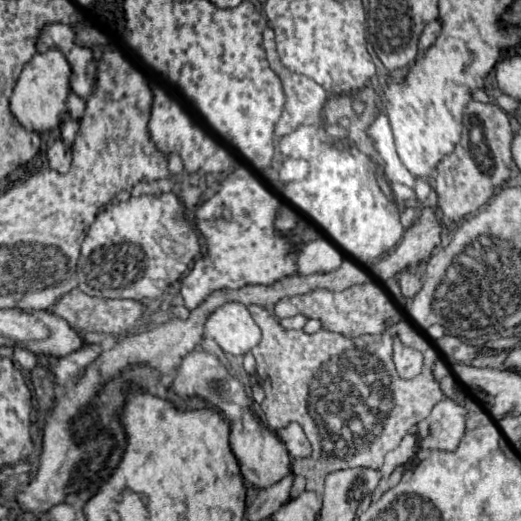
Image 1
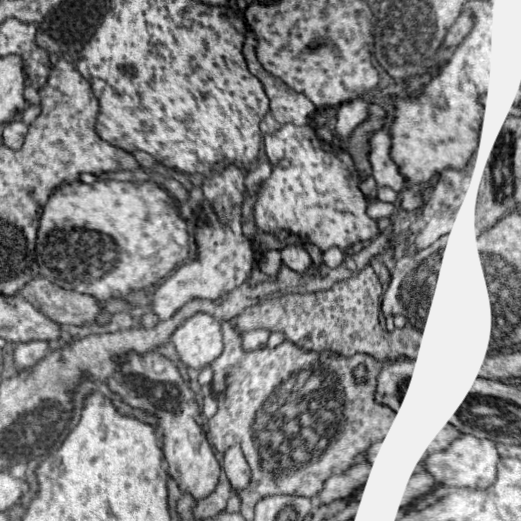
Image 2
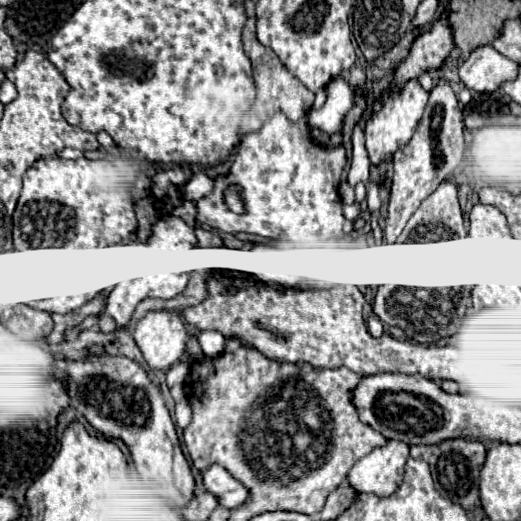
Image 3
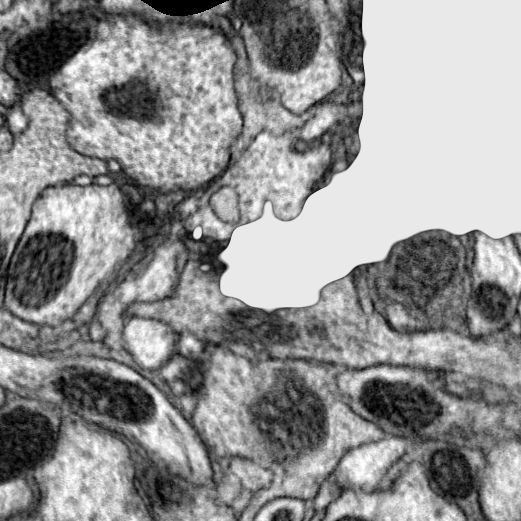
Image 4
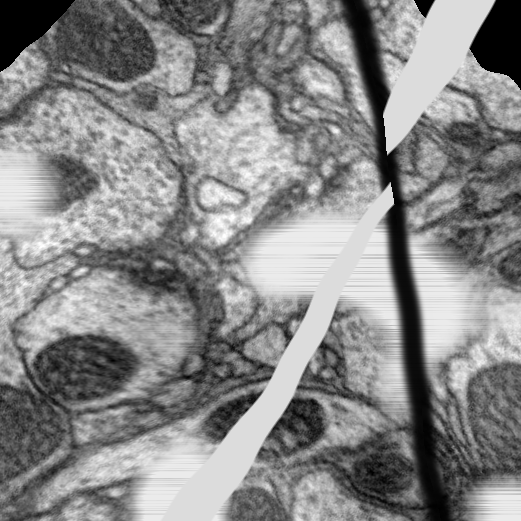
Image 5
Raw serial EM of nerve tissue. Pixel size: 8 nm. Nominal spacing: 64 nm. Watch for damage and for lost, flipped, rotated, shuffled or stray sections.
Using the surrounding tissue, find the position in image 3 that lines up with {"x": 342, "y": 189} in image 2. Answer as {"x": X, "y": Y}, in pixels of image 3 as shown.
{"x": 324, "y": 194}

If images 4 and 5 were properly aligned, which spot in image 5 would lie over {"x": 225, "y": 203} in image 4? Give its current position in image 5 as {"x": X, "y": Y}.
{"x": 216, "y": 196}

